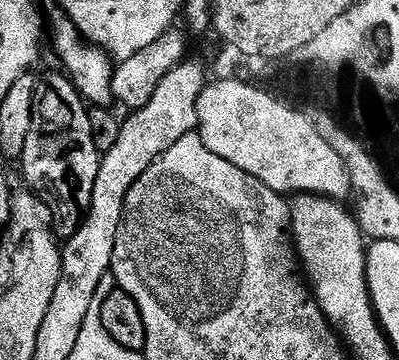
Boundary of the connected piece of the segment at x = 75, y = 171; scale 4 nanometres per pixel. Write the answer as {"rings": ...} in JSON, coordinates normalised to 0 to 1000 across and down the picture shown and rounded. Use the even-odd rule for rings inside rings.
{"rings":[[[165,203],[118,206],[95,219],[88,244],[88,278],[80,289],[80,344],[73,378],[63,386],[63,411],[53,442],[58,494],[70,519],[95,539],[118,575],[133,628],[160,664],[180,661],[198,619],[208,614],[218,581],[228,575],[233,511],[243,511],[243,478],[253,431],[233,400],[233,364],[223,358],[223,294],[198,264],[195,244]]]}

